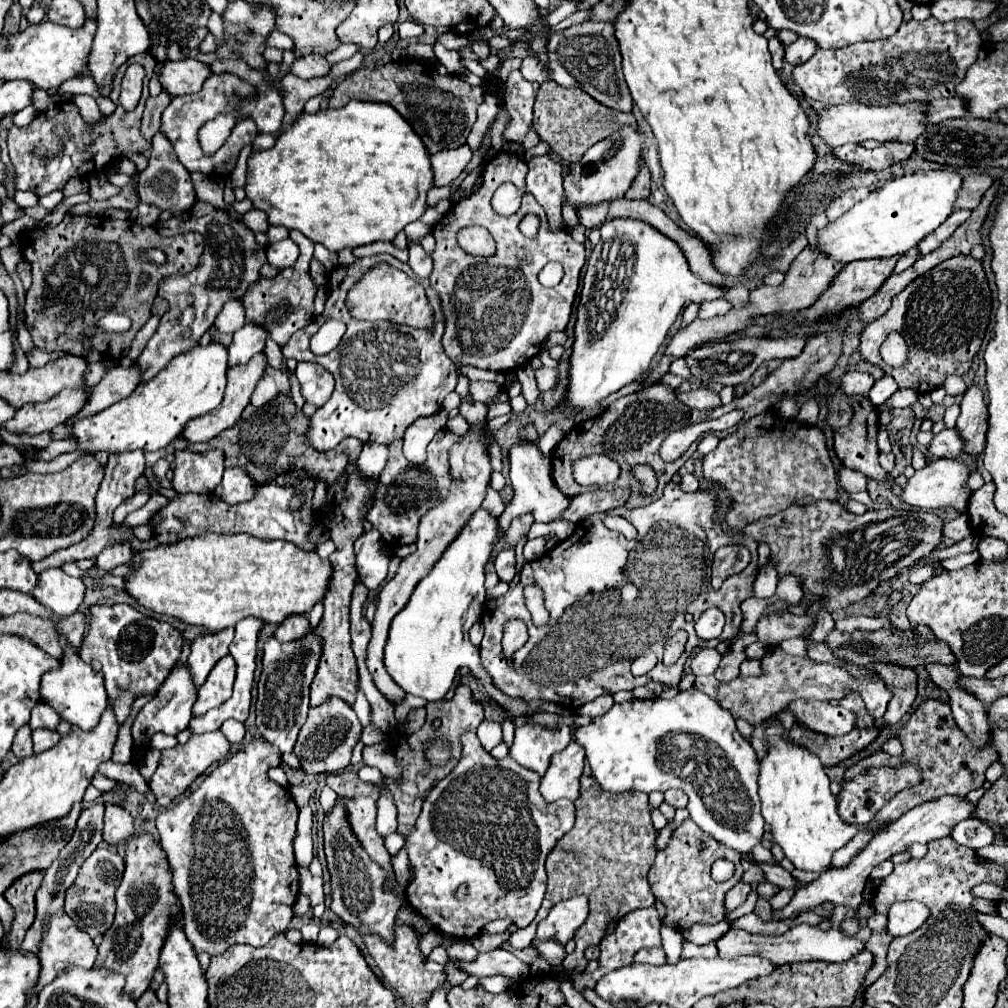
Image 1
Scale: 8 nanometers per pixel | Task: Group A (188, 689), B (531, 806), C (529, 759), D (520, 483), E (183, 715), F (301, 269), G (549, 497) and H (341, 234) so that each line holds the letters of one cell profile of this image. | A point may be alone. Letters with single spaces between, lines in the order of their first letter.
A E
B
C
D G
F
H

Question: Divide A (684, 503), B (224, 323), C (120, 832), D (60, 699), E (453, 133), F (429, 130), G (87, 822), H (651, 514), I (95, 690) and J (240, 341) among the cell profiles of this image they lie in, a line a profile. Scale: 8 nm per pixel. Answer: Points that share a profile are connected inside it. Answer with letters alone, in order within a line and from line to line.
A H
B
C
D I
E F
G
J

